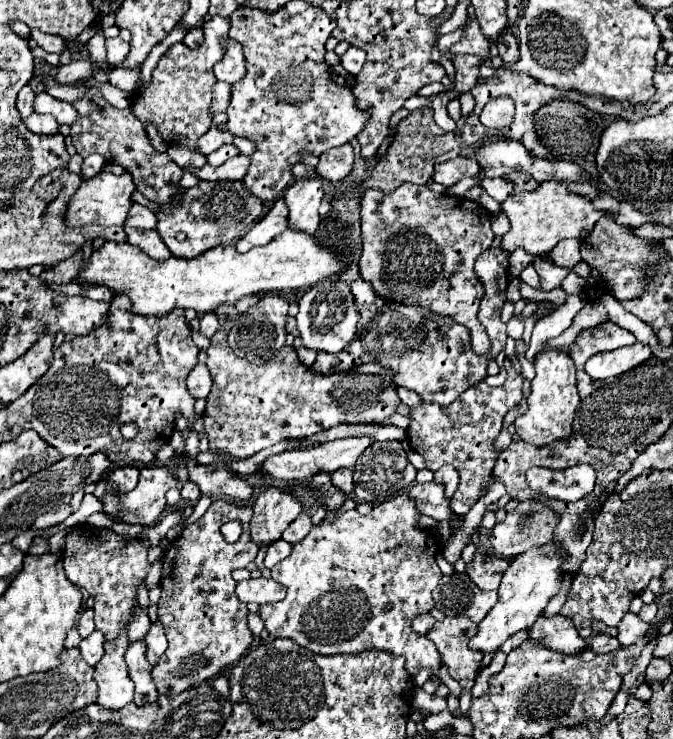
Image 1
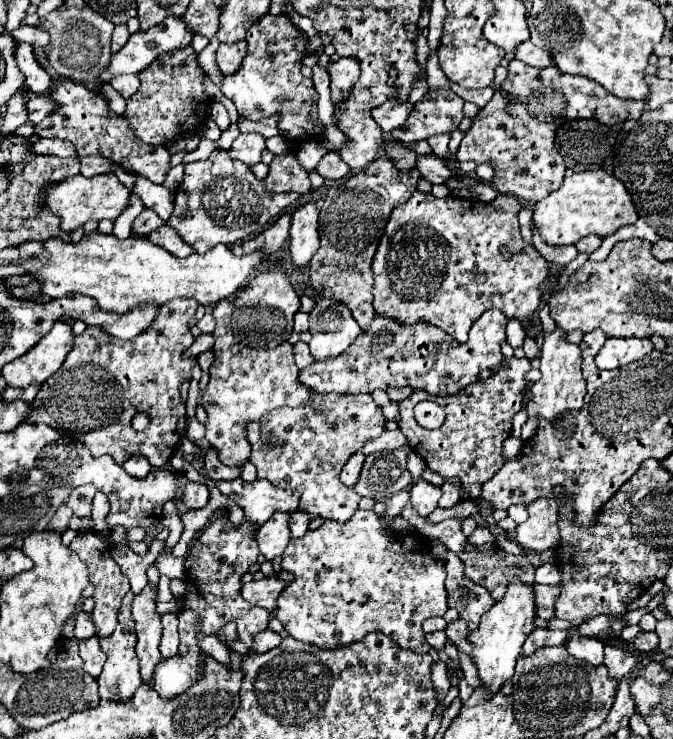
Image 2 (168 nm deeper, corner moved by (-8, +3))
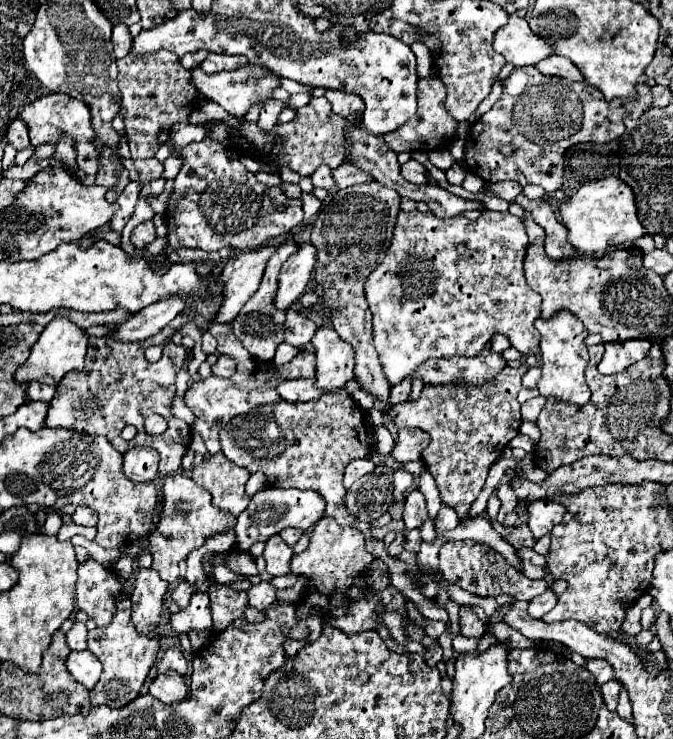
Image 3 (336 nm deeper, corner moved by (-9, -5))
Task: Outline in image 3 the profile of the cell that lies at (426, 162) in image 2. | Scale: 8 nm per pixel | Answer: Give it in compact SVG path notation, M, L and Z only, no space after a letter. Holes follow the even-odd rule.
M415 159L407 161L405 165L401 165L401 175L407 181L411 181L413 185L429 185L429 181L427 181L429 173L427 173L427 169L419 161L415 161Z

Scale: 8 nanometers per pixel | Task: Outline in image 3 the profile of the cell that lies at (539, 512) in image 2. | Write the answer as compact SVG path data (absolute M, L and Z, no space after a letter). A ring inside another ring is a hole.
M533 501L533 505L527 505L529 515L529 529L535 539L541 539L551 533L551 529L563 519L565 507L555 501Z

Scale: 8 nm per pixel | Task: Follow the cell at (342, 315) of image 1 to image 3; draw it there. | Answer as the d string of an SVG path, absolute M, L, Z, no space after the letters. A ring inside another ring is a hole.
M323 325L313 335L315 347L315 363L317 363L317 387L325 391L341 389L351 377L355 369L355 351L351 345L335 333L331 325Z

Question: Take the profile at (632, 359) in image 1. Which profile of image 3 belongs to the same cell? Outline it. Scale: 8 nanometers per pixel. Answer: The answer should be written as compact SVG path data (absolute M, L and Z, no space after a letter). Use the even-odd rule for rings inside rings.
M629 339L629 341L617 341L617 343L605 343L605 355L601 363L597 365L597 371L603 375L621 373L633 363L641 361L651 347L651 341L647 339Z

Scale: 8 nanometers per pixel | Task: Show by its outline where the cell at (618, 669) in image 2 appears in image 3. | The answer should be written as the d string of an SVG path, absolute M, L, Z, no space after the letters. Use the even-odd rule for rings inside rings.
M611 679L601 687L601 693L603 693L605 707L609 711L615 711L617 709L617 701L619 701L619 693L621 693L621 683L617 679Z

